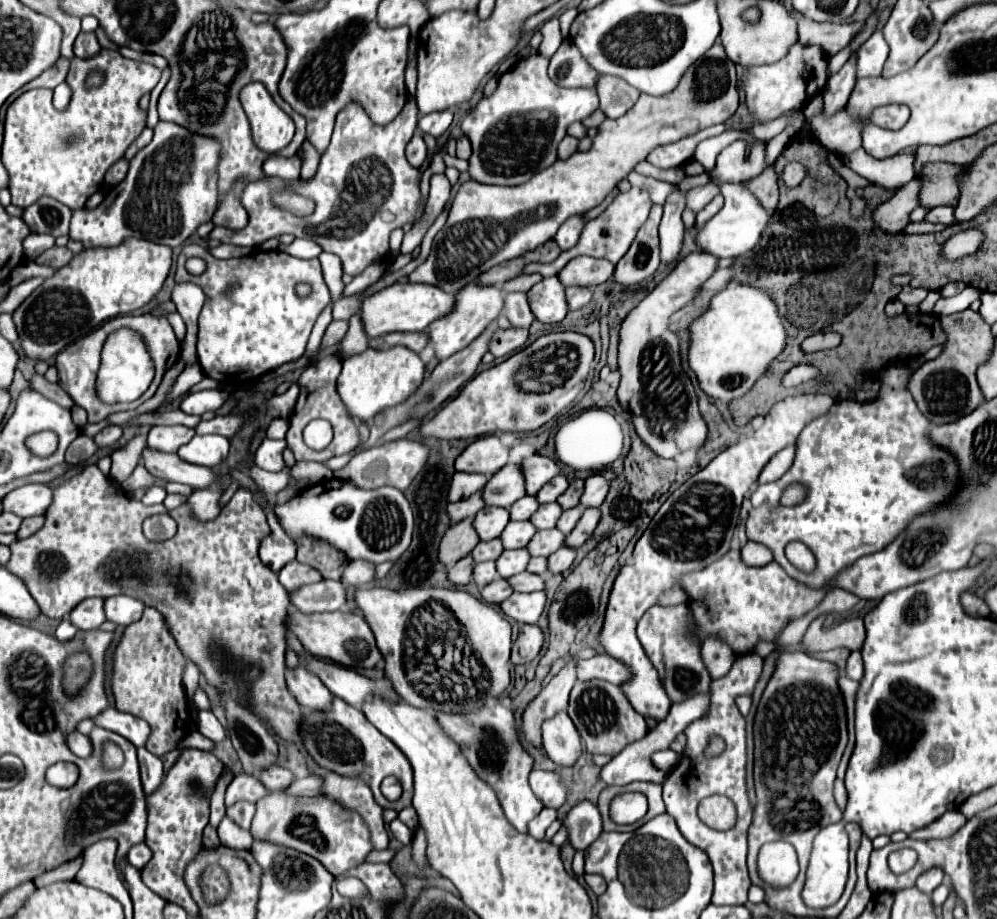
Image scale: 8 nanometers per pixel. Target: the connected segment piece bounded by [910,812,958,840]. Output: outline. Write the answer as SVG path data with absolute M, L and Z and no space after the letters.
M946 812L942 814L938 820L934 820L934 824L928 824L926 828L918 830L918 832L912 832L910 838L914 840L934 840L934 838L950 838L954 836L952 830L958 830L952 826L952 812Z

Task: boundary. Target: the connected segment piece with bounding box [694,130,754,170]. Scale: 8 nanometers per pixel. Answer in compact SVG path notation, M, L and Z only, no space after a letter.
M726 130L726 132L722 132L722 134L718 134L718 136L714 136L714 138L708 138L708 140L704 140L702 144L698 144L696 150L694 150L694 158L696 158L706 170L708 170L708 168L714 168L716 156L718 156L728 144L732 144L732 142L738 140L738 138L748 140L750 144L754 142L754 138L752 138L750 134L746 134L744 130Z

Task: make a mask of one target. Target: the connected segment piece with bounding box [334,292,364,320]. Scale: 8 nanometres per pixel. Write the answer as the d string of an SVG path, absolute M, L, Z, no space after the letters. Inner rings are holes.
M364 292L356 294L356 296L348 296L348 298L340 298L336 304L334 304L334 318L346 318L346 316L352 316L354 312L358 312L358 306L362 304L362 296Z

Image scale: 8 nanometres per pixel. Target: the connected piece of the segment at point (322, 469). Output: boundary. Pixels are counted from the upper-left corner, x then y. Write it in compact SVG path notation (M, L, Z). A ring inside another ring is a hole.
M296 462L290 468L290 476L292 476L292 480L308 480L310 484L316 484L322 480L330 480L332 470L318 462Z

